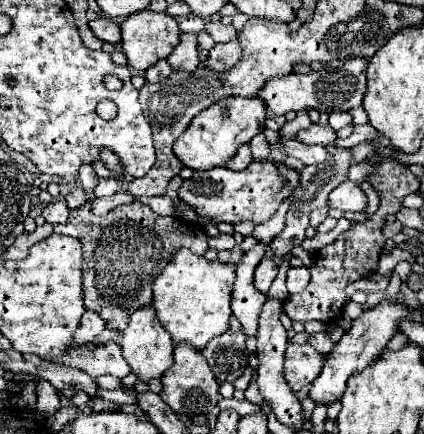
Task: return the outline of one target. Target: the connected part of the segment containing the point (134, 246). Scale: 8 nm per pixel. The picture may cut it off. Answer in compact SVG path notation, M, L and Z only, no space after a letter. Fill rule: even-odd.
M91 201L81 205L77 211L71 211L67 223L53 225L55 233L77 237L83 243L83 289L85 289L85 305L87 309L97 311L105 321L107 327L113 329L125 329L131 313L151 301L151 285L157 279L157 275L163 271L163 267L171 261L173 253L179 247L191 249L195 255L203 255L207 249L207 235L201 225L183 225L175 217L161 217L157 213L151 213L147 205L119 205L113 211L109 211L103 217L97 217L91 211Z

